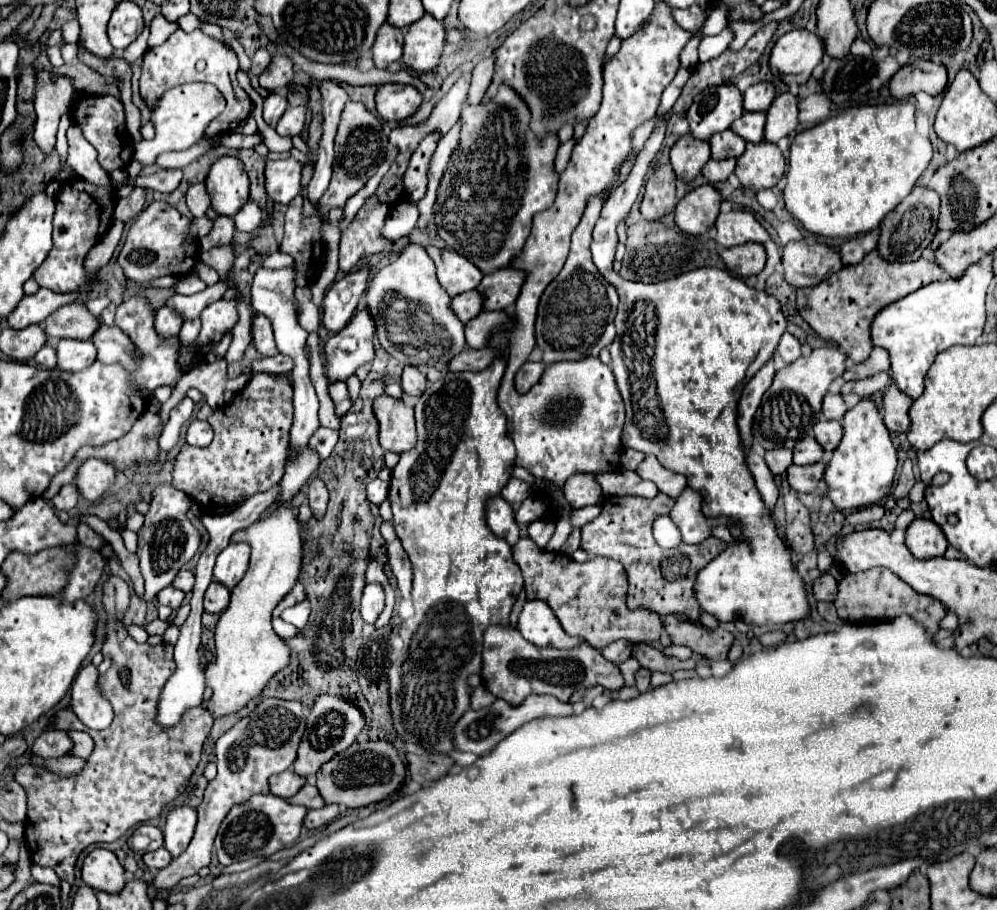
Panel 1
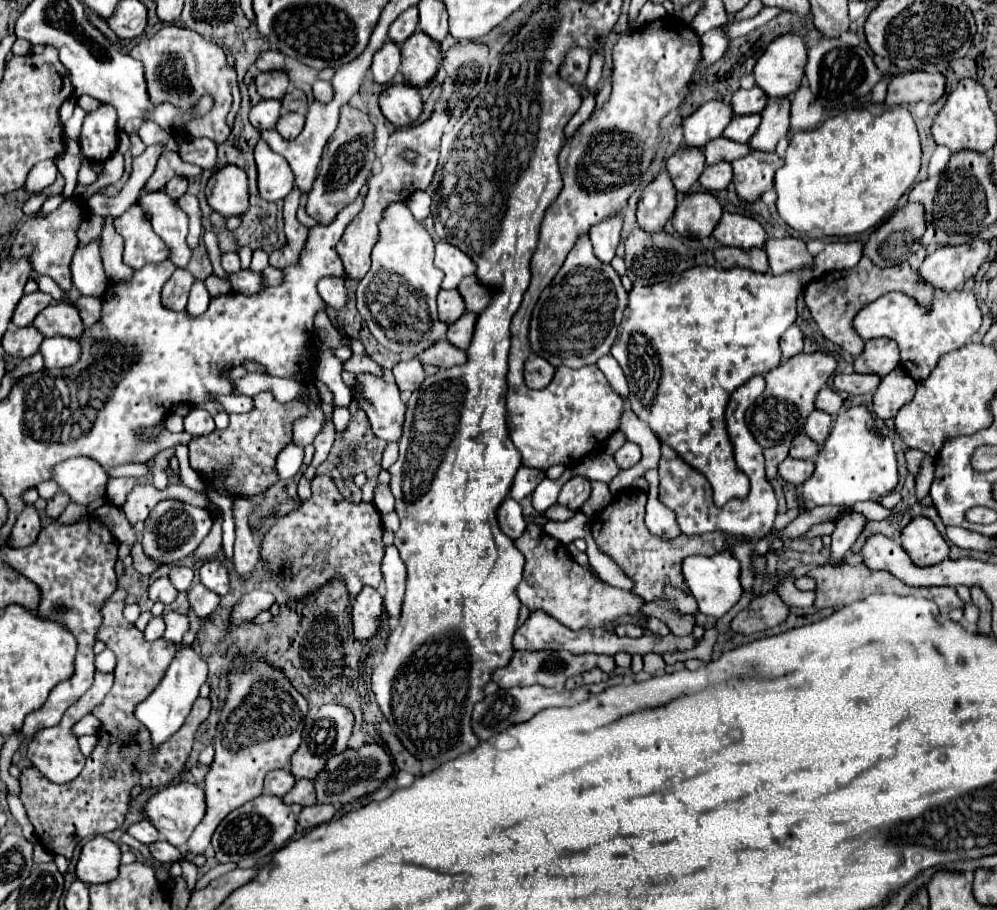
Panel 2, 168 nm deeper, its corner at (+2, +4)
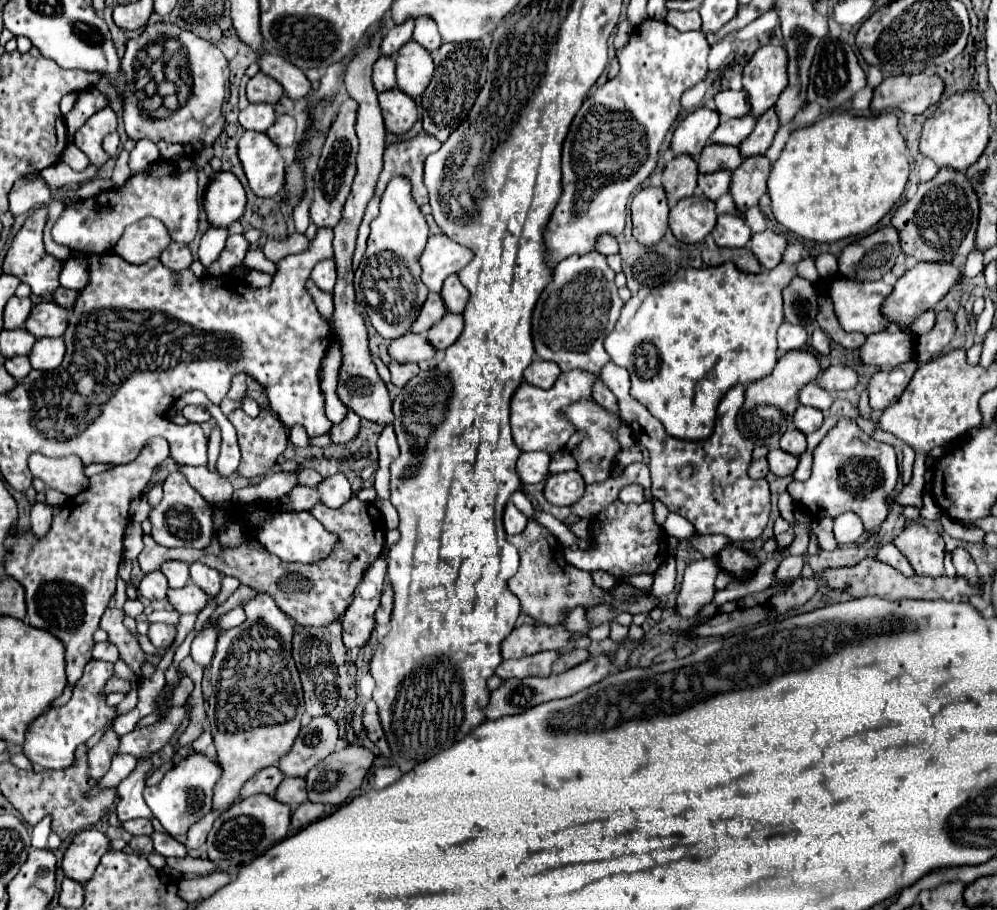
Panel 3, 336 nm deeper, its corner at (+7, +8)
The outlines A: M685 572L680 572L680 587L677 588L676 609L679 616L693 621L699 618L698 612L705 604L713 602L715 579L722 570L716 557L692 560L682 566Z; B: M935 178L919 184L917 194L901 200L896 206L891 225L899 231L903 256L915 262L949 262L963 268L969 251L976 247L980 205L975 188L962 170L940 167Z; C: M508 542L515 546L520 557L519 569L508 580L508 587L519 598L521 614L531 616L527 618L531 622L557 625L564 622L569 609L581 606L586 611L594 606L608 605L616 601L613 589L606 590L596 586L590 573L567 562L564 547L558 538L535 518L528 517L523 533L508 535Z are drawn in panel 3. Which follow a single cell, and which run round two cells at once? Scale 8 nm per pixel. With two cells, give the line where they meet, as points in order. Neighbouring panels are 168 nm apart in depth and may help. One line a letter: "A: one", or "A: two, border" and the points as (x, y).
A: one
B: one
C: one

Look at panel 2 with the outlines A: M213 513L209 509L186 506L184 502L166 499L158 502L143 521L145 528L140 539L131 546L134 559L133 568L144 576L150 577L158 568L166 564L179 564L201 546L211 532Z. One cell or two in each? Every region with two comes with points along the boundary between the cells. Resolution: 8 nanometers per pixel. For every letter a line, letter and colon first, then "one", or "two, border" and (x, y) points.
A: two, border (140, 539), (143, 551), (149, 557), (155, 558), (163, 564)

